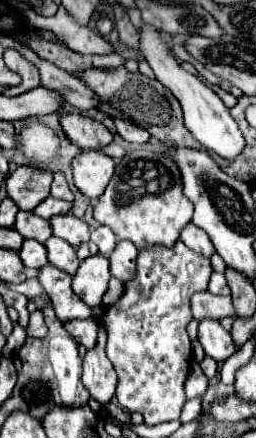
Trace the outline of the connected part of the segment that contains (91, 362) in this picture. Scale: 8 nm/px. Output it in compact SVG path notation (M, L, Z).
M98 329L96 347L84 355L82 383L90 391L90 395L102 405L106 405L114 397L118 375L106 357L106 333L104 333L104 329Z

